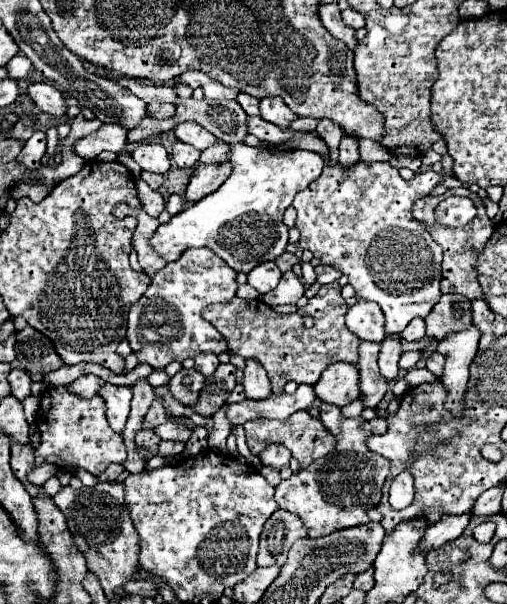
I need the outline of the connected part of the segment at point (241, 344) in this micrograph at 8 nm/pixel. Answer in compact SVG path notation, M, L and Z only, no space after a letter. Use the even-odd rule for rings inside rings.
M328 283L318 289L318 293L308 301L308 305L294 313L276 313L262 299L240 299L234 297L228 303L210 305L204 309L204 319L210 321L224 335L228 349L232 351L250 351L254 359L262 363L270 381L272 393L284 393L284 385L288 381L314 385L322 371L336 361L358 361L358 337L344 325L344 315L348 305L340 295L340 283ZM310 315L314 319L314 327L306 329L302 319Z

